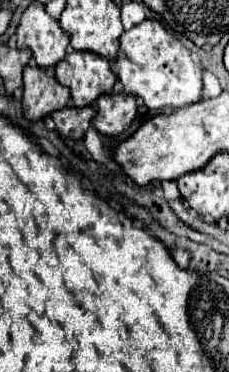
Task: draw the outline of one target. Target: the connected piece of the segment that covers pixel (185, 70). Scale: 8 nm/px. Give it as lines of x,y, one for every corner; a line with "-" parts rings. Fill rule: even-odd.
145,20
121,36
121,50
115,60
119,68
119,80
125,92
143,98
149,110
181,108
201,100
203,70
199,62
191,58
191,52
173,38
157,20

